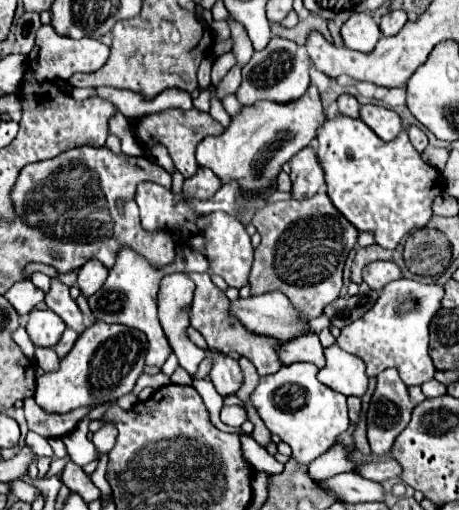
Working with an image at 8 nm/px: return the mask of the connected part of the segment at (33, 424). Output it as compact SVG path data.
M34 398L24 402L24 412L28 420L28 428L44 438L62 438L68 432L74 430L74 426L90 412L88 408L78 408L78 412L68 414L46 414L38 404L34 404Z

